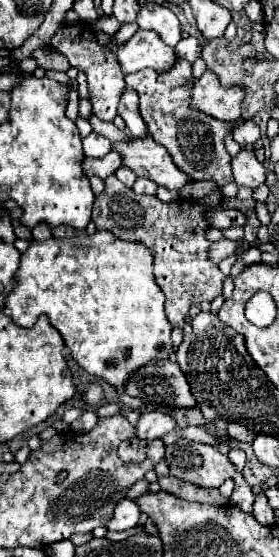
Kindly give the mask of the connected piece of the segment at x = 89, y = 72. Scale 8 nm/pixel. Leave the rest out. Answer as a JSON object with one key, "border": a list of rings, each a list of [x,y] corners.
{"border":[[[79,21],[79,23],[73,23],[73,25],[61,25],[57,29],[57,33],[53,35],[51,45],[67,55],[71,67],[75,67],[79,71],[85,71],[87,85],[89,85],[89,101],[93,105],[93,115],[97,115],[103,121],[113,121],[115,115],[117,115],[119,99],[121,99],[121,95],[125,91],[125,81],[123,81],[125,75],[123,75],[123,71],[119,67],[119,61],[115,59],[115,53],[105,51],[97,43],[93,27],[89,23],[85,23],[85,21]]]}

